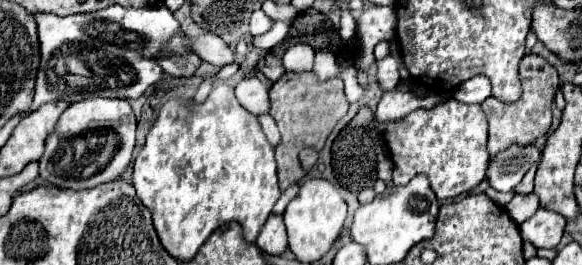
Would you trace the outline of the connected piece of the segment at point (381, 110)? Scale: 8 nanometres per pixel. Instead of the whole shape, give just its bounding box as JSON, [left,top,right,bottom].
[376,90,440,124]

